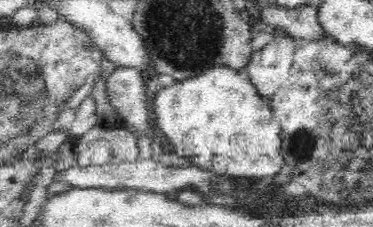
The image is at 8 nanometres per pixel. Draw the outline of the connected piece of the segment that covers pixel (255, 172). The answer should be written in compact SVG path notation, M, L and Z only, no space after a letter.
M218 65L200 76L183 81L176 80L161 88L153 100L157 128L168 136L178 156L226 156L230 158L230 174L227 177L252 178L272 181L282 172L286 159L282 156L282 125L272 114L269 101L265 99L250 80L247 67L233 69Z

